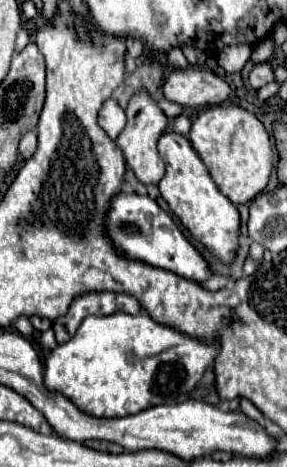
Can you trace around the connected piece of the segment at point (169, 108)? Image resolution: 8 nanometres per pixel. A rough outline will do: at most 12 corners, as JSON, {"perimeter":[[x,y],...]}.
{"perimeter":[[160,96],[160,108],[174,120],[182,114],[182,106]]}

